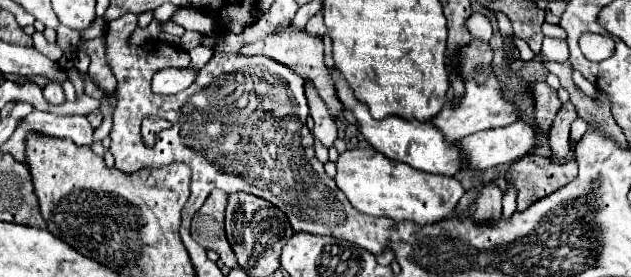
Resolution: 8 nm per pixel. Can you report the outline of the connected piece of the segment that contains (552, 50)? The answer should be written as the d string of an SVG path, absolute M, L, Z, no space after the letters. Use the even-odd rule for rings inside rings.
M545 37L541 47L542 54L549 60L563 62L569 59L569 49L565 40Z

